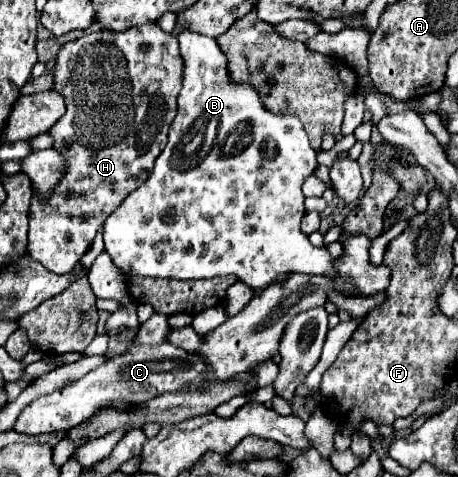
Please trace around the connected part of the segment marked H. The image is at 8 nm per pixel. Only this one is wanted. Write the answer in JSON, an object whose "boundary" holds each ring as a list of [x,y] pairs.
{"boundary":[[[149,22],[143,26],[133,26],[125,32],[109,32],[109,30],[95,30],[89,34],[83,34],[81,38],[67,42],[61,46],[59,54],[57,54],[57,62],[53,68],[53,88],[55,92],[59,92],[65,98],[65,114],[45,132],[53,138],[53,150],[57,150],[63,160],[65,160],[65,172],[59,180],[59,184],[55,184],[53,192],[41,200],[37,192],[33,192],[31,196],[31,210],[29,210],[29,254],[41,262],[47,270],[55,272],[55,274],[67,274],[79,260],[81,256],[91,248],[93,238],[97,234],[97,230],[101,228],[101,224],[105,222],[105,218],[133,192],[137,190],[147,178],[149,172],[153,170],[153,160],[157,160],[157,156],[161,154],[161,148],[165,148],[165,136],[169,132],[169,124],[173,122],[175,114],[177,114],[177,96],[181,92],[181,84],[183,84],[183,70],[185,70],[185,62],[181,60],[181,52],[177,48],[177,36],[173,32],[163,32],[161,26],[157,22]]]}

